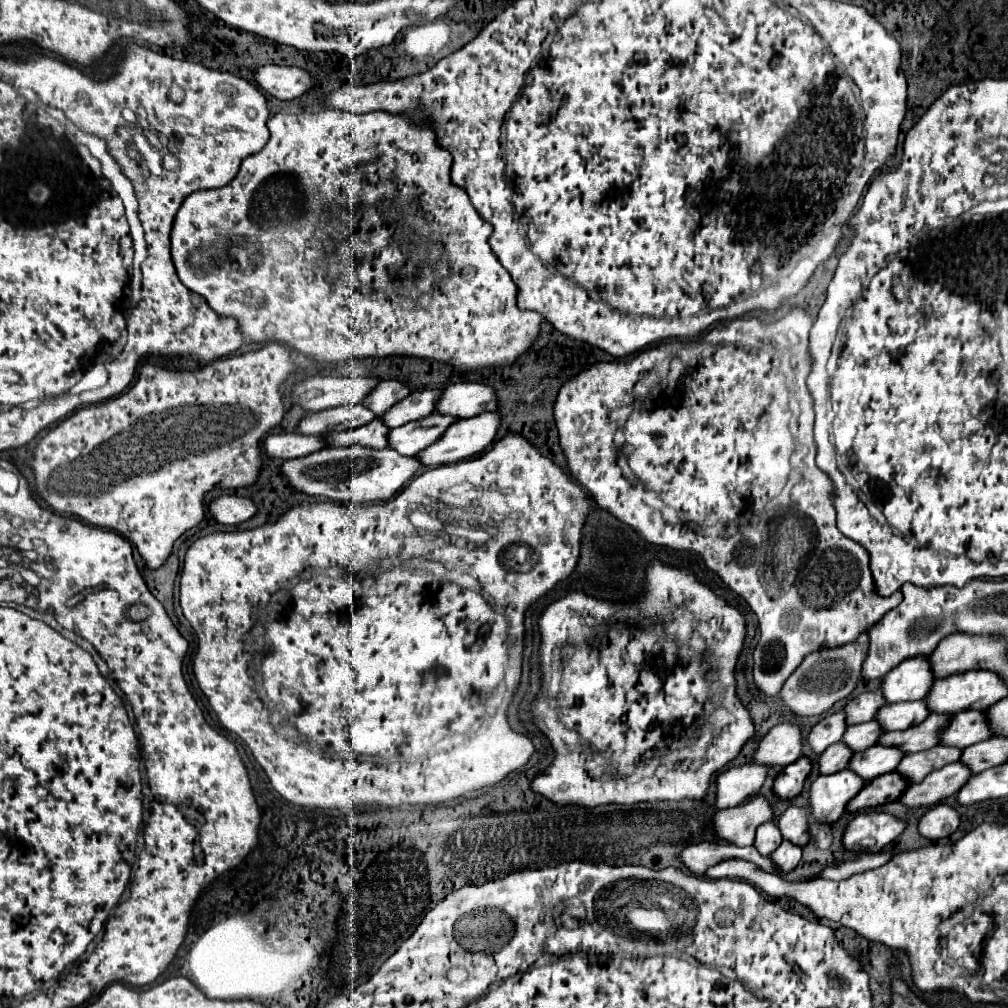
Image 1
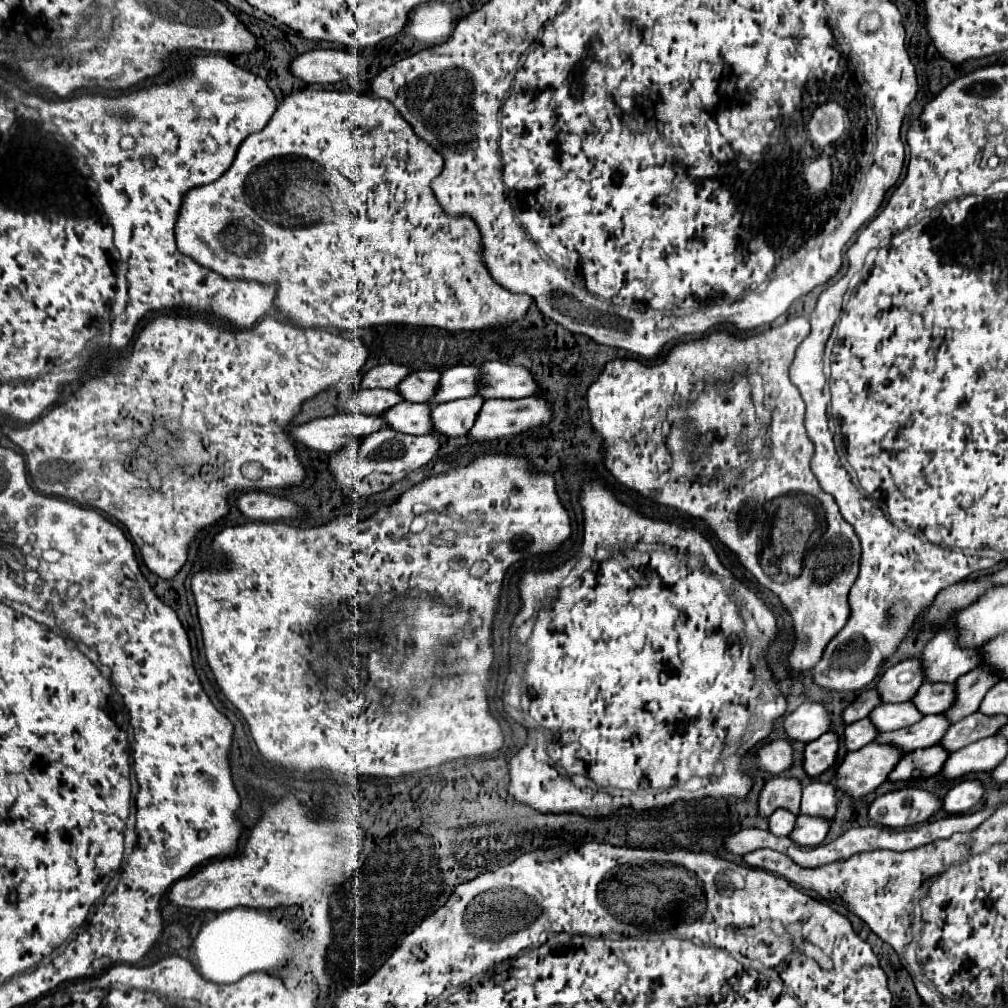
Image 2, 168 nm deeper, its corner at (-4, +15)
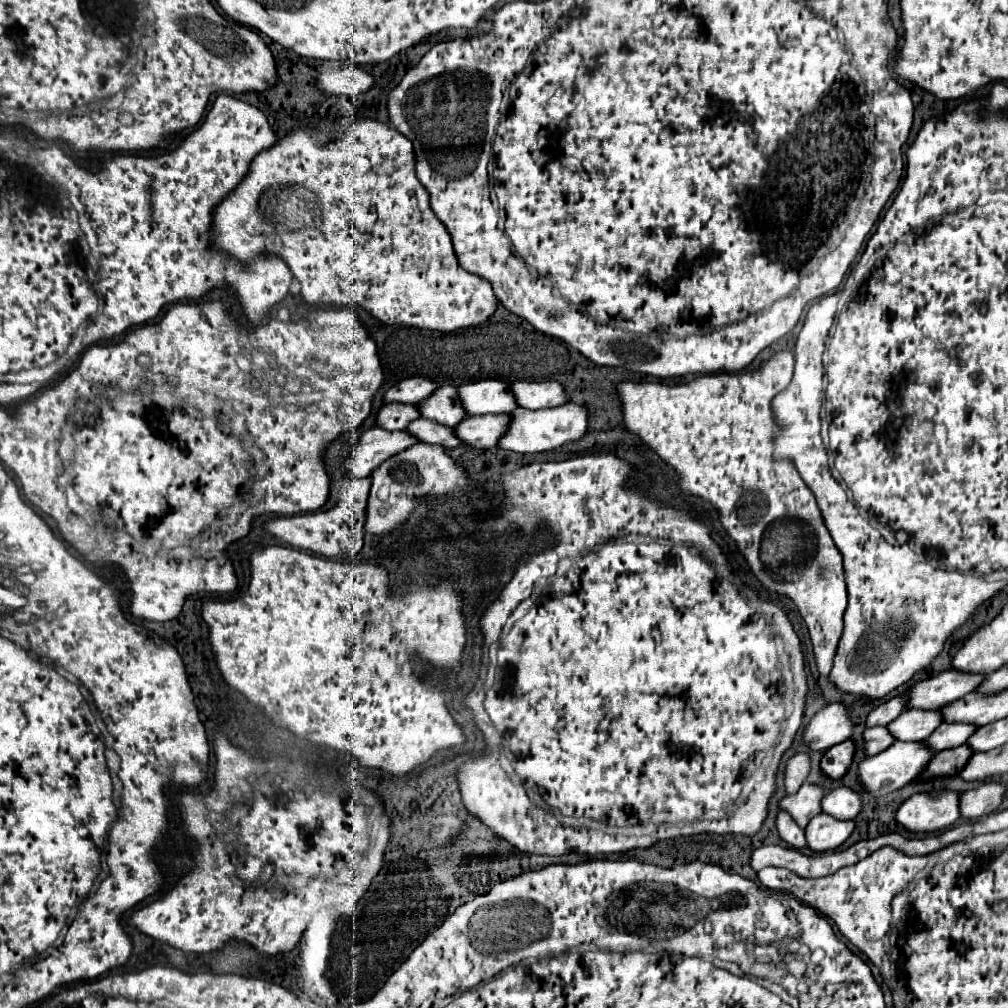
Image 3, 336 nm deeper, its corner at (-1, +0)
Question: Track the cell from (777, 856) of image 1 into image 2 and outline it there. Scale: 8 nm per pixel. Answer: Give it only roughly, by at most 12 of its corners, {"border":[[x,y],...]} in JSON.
{"border":[[798,815],[790,839],[804,847],[824,841],[832,821]]}

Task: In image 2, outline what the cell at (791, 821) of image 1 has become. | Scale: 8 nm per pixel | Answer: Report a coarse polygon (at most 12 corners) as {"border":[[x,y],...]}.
{"border":[[814,781],[802,793],[800,813],[832,819],[832,783]]}

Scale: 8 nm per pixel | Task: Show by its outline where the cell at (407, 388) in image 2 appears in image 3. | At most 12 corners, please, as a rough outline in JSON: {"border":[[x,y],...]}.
{"border":[[455,386],[417,404],[423,418],[455,426],[467,416]]}

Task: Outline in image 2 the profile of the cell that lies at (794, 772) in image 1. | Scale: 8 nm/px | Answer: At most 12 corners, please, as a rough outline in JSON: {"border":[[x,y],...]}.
{"border":[[824,733],[804,749],[804,769],[822,775],[836,763],[838,735]]}

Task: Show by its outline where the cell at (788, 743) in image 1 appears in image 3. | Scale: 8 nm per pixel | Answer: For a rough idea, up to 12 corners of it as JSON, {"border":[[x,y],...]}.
{"border":[[839,702],[819,710],[803,732],[817,752],[851,736],[847,708]]}

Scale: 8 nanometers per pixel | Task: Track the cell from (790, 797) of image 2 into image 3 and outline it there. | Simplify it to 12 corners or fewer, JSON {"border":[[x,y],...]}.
{"border":[[803,784],[779,800],[799,828],[821,812],[821,786]]}

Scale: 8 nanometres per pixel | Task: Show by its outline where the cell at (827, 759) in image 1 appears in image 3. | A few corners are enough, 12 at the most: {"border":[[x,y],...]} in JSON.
{"border":[[885,726],[863,732],[865,756],[873,756],[889,748],[895,740]]}

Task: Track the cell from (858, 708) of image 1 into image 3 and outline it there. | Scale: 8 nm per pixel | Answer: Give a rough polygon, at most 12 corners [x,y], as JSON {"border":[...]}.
{"border":[[945,670],[917,680],[909,708],[941,708],[981,684],[985,676]]}

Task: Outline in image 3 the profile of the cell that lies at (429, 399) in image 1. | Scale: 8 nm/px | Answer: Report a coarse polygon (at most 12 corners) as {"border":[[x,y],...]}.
{"border":[[477,380],[457,386],[467,414],[517,408],[509,384]]}

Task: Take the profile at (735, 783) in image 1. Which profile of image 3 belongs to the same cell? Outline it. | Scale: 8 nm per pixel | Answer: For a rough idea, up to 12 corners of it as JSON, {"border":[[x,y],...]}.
{"border":[[795,754],[783,772],[787,794],[797,792],[809,774],[809,756]]}

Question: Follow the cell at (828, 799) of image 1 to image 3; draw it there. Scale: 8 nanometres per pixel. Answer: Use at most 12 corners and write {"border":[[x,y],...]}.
{"border":[[893,742],[859,762],[875,798],[903,788],[933,758],[921,742]]}

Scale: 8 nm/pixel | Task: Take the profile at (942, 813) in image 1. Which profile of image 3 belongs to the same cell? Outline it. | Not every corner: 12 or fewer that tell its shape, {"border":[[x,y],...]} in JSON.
{"border":[[987,782],[961,794],[961,818],[999,808],[1003,784]]}

